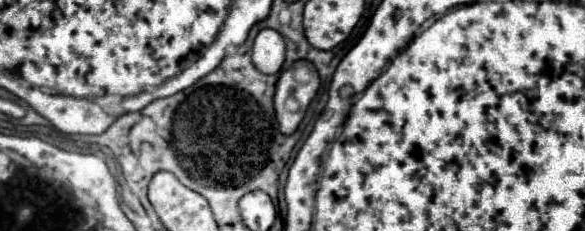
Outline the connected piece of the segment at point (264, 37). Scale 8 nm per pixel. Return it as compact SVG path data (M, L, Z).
M262 29L256 37L256 53L252 51L252 61L256 69L266 75L276 75L286 59L286 41L274 29Z

